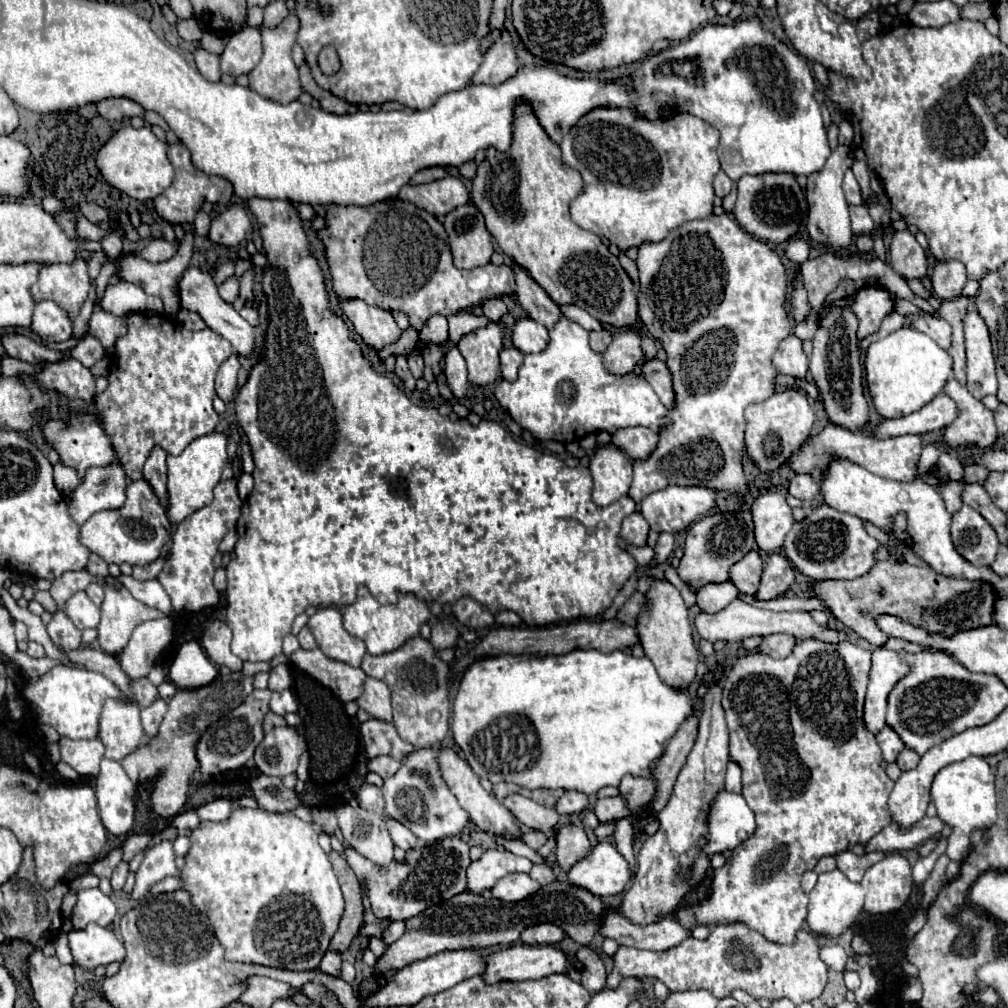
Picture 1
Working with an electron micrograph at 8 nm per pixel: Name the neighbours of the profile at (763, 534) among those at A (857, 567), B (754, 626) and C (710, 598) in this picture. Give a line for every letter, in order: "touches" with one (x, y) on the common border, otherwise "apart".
A: touches (786, 535)
B: apart
C: apart

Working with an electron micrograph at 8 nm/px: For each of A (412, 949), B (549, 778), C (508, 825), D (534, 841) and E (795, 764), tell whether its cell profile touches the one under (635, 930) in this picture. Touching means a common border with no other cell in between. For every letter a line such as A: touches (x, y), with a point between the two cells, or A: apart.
A: touches (606, 914)
B: apart
C: apart
D: apart
E: touches (683, 926)

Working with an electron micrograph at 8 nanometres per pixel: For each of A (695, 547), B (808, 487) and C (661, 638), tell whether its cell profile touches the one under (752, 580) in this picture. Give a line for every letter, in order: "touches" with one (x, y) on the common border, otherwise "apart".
A: touches (738, 561)
B: apart
C: apart

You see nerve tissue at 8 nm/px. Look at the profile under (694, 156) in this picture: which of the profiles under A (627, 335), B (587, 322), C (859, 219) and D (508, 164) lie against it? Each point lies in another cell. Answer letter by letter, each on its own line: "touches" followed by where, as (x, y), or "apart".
A: apart
B: apart
C: apart
D: touches (578, 195)

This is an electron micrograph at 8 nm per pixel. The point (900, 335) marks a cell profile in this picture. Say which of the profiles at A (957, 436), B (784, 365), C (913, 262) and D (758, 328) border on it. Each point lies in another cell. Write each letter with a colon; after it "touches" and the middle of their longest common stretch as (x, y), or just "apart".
A: touches (946, 383)
B: apart
C: apart
D: apart

